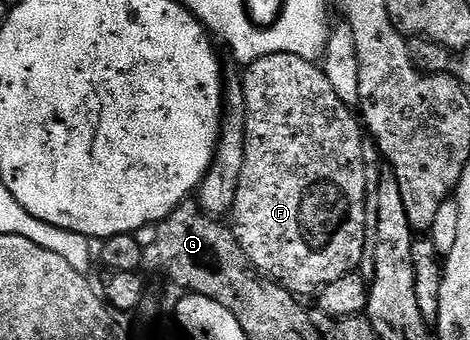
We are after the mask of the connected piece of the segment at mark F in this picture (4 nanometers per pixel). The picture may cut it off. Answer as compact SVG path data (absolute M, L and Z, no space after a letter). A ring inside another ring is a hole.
M291 53L264 55L253 61L251 65L245 66L242 90L246 104L246 142L244 143L244 171L240 171L240 183L232 210L234 238L238 240L244 255L259 273L265 275L271 282L290 290L299 298L305 299L309 293L317 294L328 283L355 272L361 263L361 253L364 251L368 234L368 226L365 223L364 158L361 151L364 129L355 110L345 105L340 95L336 95L336 91L332 91L331 84L325 78L325 71L315 62L300 59Z

